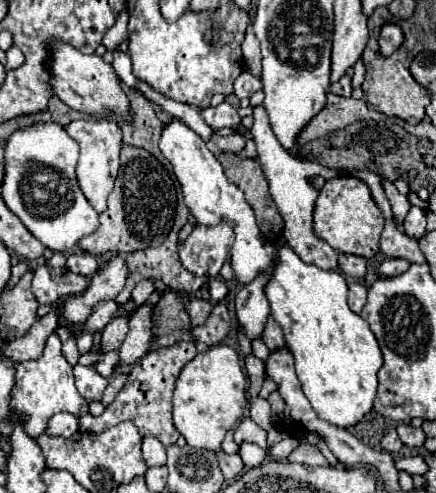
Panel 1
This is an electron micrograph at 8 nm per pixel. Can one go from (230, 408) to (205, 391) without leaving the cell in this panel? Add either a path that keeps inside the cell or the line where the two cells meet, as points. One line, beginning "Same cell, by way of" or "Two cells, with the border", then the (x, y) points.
Same cell, by way of (219, 397)

